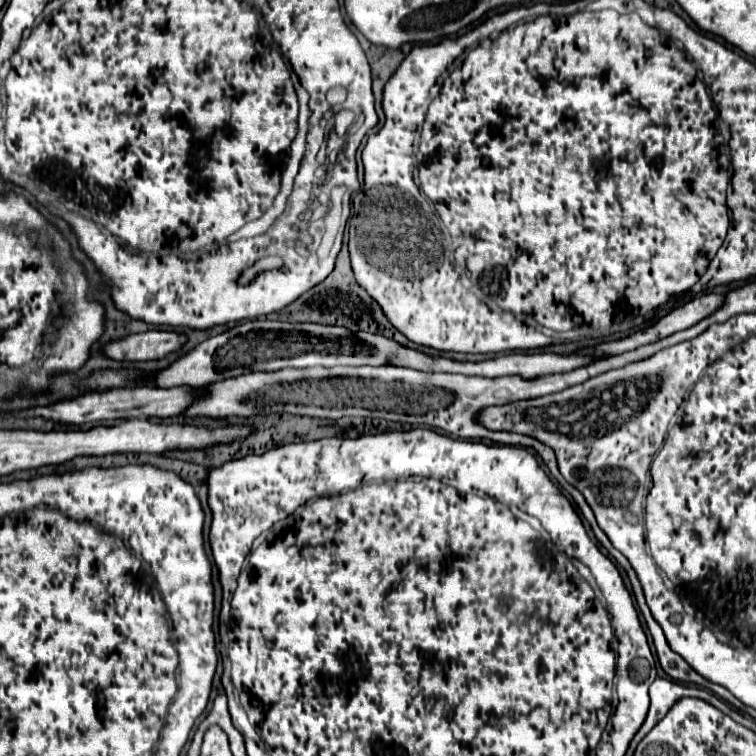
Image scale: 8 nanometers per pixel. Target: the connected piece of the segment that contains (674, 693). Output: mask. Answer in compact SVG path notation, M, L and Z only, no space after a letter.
M656 678L656 680L652 682L652 686L650 686L650 700L652 700L652 704L650 704L648 716L646 716L646 720L644 720L644 724L642 724L642 728L638 730L638 734L636 734L634 740L640 742L640 740L666 716L666 712L674 706L674 702L678 702L678 700L684 698L684 696L708 700L708 704L716 706L718 710L722 710L722 712L724 712L726 716L730 716L730 718L732 718L732 714L734 714L734 708L730 708L730 706L728 706L726 702L722 702L720 698L716 698L712 692L706 692L706 690L702 690L702 688L696 688L696 686L686 688L686 686L674 684L674 682L664 680L664 678Z

